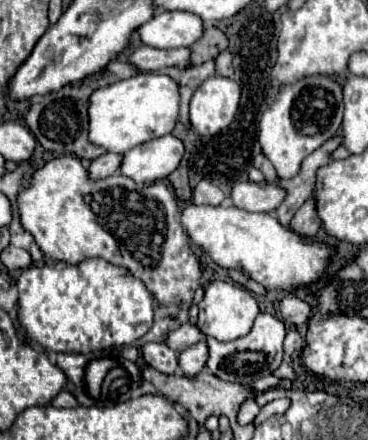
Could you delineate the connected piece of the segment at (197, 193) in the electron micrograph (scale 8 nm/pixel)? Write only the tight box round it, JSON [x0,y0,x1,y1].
[193,181,223,205]

